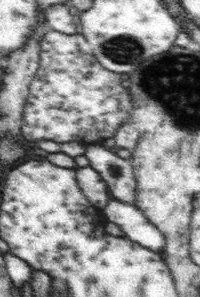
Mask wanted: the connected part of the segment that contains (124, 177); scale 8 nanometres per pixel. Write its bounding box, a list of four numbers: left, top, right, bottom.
[86,144,137,205]

